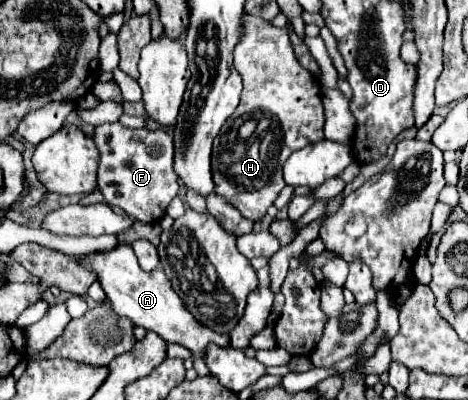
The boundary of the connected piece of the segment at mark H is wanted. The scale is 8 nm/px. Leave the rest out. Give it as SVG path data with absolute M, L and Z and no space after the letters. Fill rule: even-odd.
M244 17L244 37L234 49L234 67L242 75L244 99L214 141L212 177L216 193L224 195L246 219L260 221L284 187L282 163L294 151L324 139L324 107L320 85L298 63L288 33L260 17ZM246 123L256 125L252 135L240 135L240 125Z

